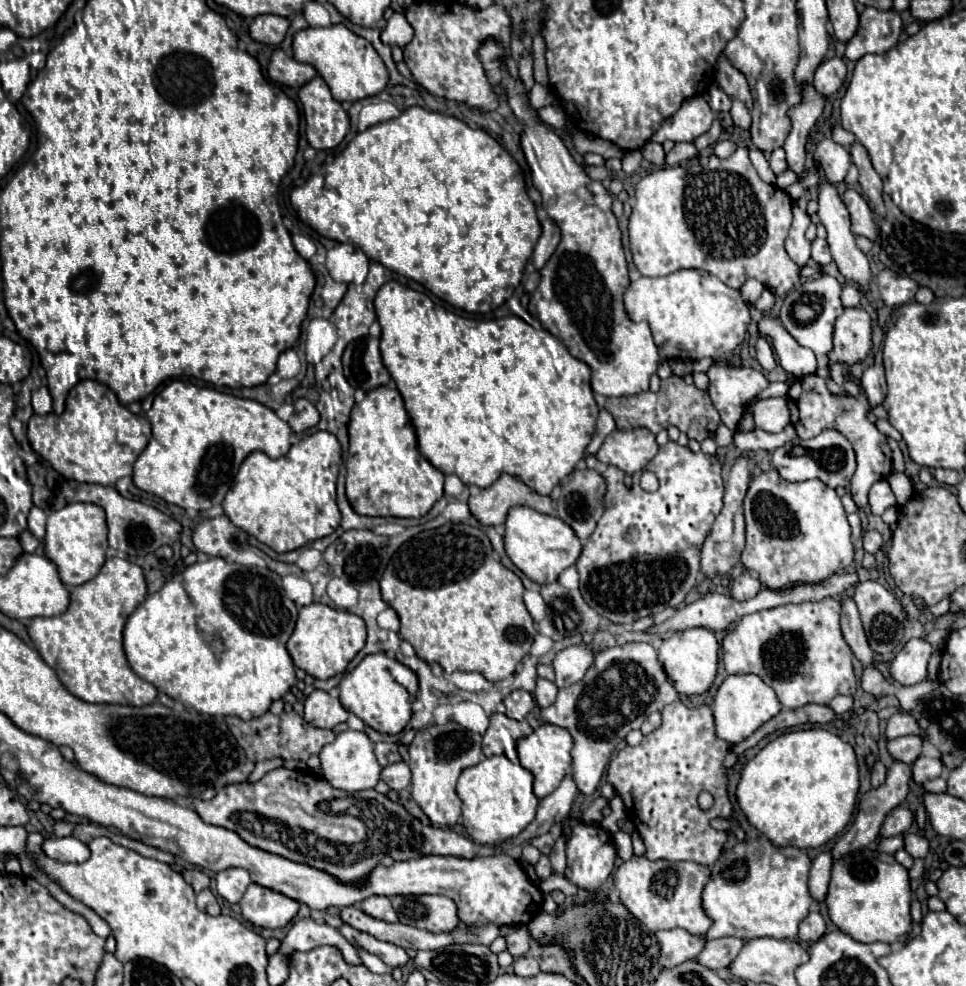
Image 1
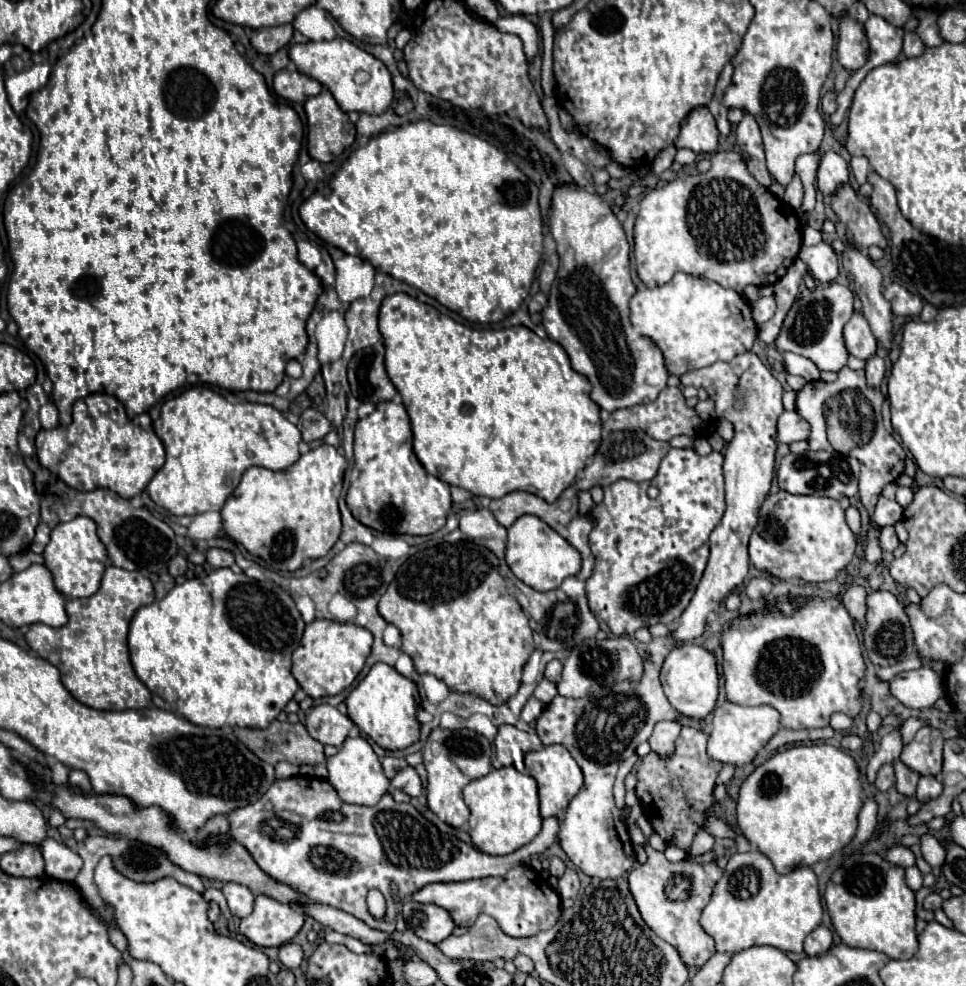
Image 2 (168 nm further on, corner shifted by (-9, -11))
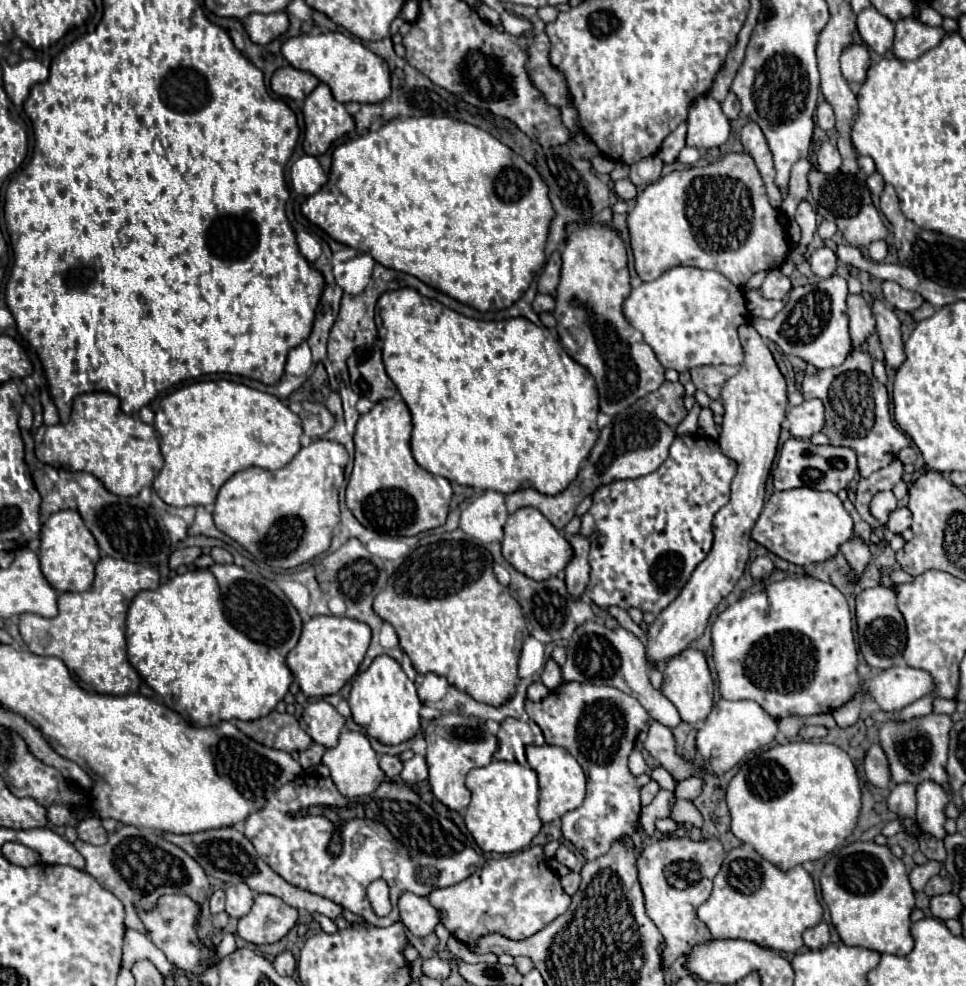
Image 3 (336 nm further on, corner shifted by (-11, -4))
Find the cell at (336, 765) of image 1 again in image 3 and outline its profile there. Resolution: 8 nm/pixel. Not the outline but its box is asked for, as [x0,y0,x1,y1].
[322,730,386,798]

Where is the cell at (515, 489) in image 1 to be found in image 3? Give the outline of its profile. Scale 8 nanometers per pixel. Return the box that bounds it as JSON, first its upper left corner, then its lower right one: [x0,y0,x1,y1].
[506,410,676,530]

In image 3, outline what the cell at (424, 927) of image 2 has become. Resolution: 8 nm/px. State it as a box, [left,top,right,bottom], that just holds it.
[398,892,440,936]

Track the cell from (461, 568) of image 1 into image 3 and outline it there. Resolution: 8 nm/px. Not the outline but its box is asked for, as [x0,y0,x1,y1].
[374,540,528,706]

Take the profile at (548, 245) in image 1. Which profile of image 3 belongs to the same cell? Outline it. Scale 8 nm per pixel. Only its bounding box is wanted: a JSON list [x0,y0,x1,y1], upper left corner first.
[538,250,562,296]

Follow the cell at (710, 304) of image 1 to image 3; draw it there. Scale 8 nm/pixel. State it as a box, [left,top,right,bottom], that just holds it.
[622,266,750,372]

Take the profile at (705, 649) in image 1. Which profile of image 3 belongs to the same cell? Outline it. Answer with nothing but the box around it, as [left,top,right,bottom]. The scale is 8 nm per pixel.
[662,648,714,724]

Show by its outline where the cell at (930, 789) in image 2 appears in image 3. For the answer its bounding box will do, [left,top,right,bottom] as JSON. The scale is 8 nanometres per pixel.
[916,782,950,840]

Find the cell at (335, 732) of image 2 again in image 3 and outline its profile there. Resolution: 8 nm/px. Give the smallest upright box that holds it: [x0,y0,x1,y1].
[300,700,344,750]

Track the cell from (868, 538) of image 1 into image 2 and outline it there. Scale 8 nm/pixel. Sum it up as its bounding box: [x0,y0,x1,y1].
[878,527,898,551]

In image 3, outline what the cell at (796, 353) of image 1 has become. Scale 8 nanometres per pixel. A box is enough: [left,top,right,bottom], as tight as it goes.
[744,290,784,320]

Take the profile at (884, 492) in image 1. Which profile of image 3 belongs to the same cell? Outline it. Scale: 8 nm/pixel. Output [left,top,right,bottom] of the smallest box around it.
[870,492,896,524]

